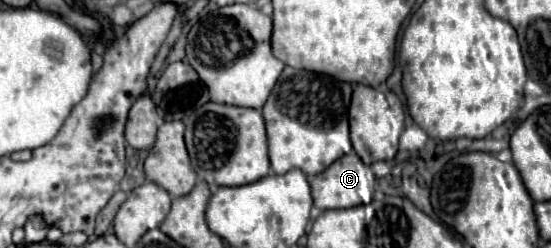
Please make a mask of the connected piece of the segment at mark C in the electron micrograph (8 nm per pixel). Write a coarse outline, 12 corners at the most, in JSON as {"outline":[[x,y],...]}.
{"outline":[[355,153],[311,179],[319,209],[373,199],[375,175]]}

